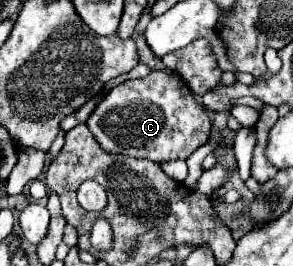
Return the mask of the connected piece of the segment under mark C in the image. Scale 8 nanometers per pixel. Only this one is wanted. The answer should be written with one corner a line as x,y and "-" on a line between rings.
151,70
145,78
115,86
93,110
87,126
107,152
147,158
157,164
187,160
211,132
207,110
193,98
187,84
167,70

